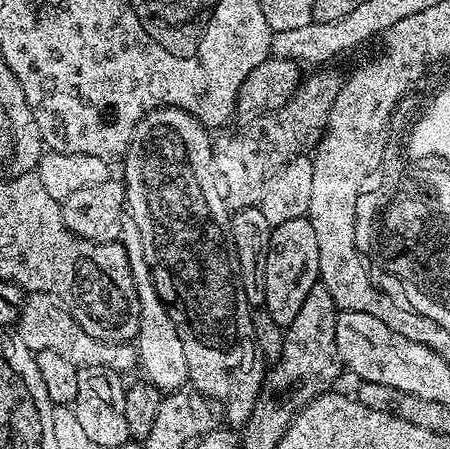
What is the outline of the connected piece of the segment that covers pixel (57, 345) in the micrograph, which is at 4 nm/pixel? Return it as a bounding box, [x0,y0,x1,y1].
[16,292,136,374]

